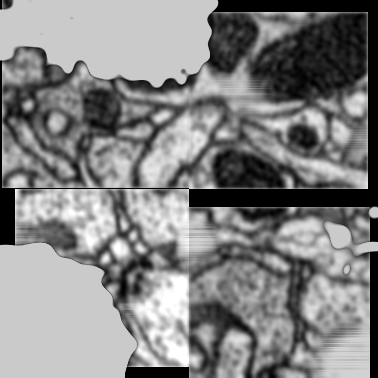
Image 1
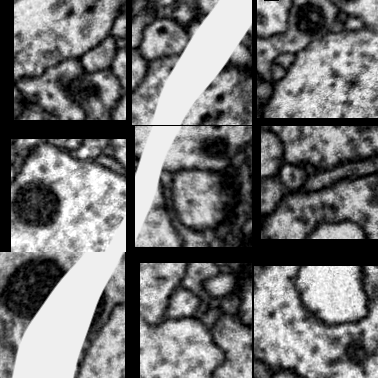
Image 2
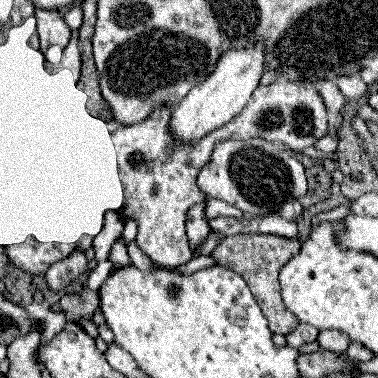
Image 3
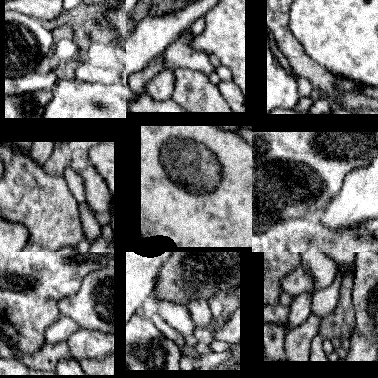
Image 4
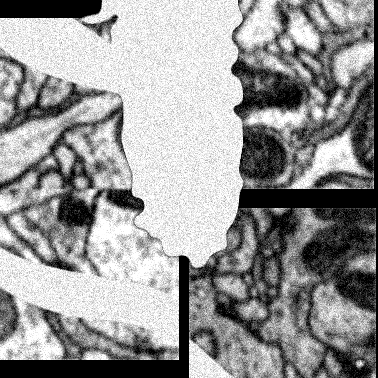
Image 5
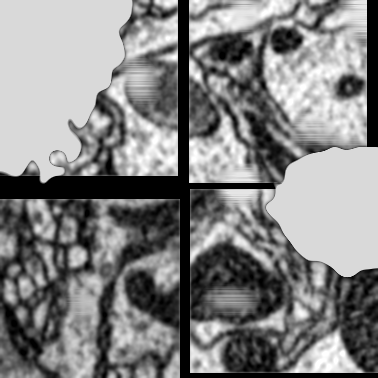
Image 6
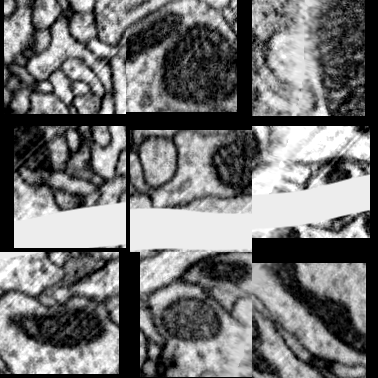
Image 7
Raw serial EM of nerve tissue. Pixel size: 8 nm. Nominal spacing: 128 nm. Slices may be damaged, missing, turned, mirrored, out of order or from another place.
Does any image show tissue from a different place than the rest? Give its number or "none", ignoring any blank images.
2

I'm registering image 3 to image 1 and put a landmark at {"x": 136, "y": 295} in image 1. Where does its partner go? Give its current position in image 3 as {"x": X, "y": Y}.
{"x": 122, "y": 307}

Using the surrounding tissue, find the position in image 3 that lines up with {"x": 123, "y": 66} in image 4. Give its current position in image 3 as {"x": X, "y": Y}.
{"x": 370, "y": 200}

